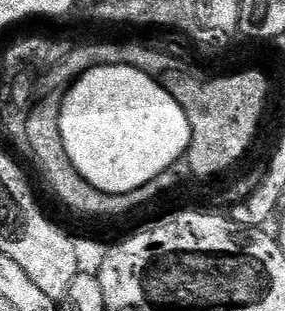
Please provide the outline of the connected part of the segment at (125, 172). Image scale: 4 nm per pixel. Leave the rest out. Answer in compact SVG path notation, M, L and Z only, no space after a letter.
M110 65L92 67L78 79L72 80L69 92L64 92L61 104L61 132L67 157L71 157L75 170L95 189L112 195L138 191L147 181L159 177L185 158L193 134L187 113L171 97L171 93L156 83L147 73L134 67Z

